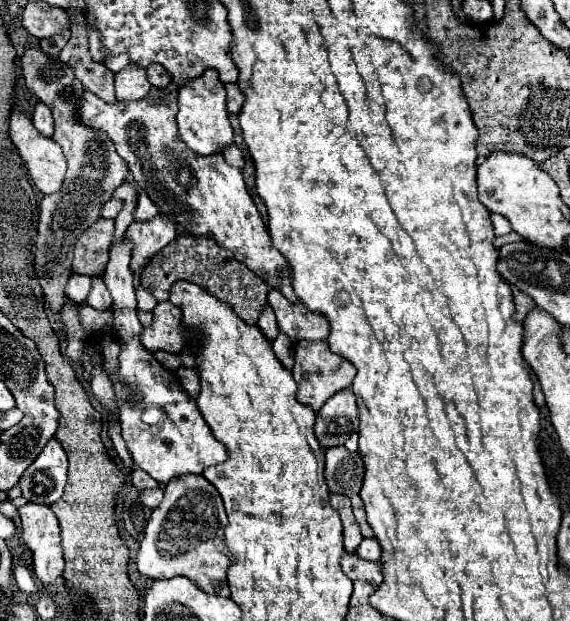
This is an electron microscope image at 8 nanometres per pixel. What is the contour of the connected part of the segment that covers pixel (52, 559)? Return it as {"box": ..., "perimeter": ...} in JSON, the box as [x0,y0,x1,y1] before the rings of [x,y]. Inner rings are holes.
{"box":[19,503,63,587],"perimeter":[[[27,503],[19,507],[25,545],[33,553],[33,573],[41,587],[49,587],[63,573],[61,529],[49,505]]]}

